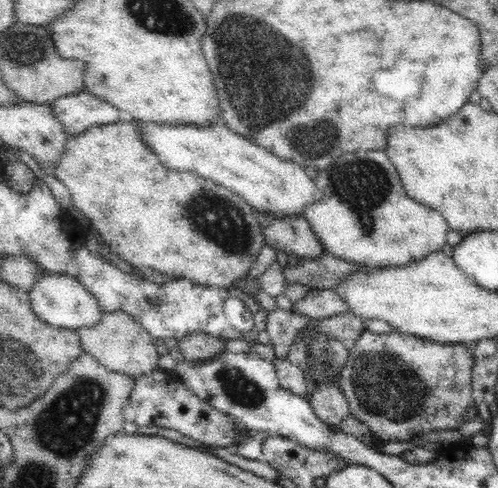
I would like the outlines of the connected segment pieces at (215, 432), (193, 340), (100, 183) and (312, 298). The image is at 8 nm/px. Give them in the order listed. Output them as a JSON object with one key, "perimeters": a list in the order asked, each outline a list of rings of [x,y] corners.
{"perimeters":[[[[156,369],[150,374],[137,376],[130,398],[123,408],[125,422],[138,426],[162,426],[176,430],[212,447],[226,447],[246,442],[252,437],[248,428],[233,416],[212,408],[206,400],[198,398],[189,385],[184,384],[172,371]]],[[[193,332],[178,341],[178,350],[188,361],[200,362],[226,350],[225,341],[202,332]]],[[[123,119],[68,138],[65,155],[51,174],[68,188],[71,204],[88,217],[90,230],[113,254],[118,254],[136,269],[152,268],[178,279],[188,279],[199,287],[228,290],[232,282],[244,278],[252,268],[264,244],[264,228],[257,221],[251,204],[210,179],[166,168],[158,161],[158,154],[146,145],[141,128],[137,128],[134,121]]],[[[314,289],[306,298],[294,301],[291,312],[319,321],[348,313],[349,305],[334,290]]]]}

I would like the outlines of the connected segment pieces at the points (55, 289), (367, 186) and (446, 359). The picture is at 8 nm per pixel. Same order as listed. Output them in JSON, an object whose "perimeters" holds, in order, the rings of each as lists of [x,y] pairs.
{"perimeters":[[[[48,273],[38,277],[35,281],[34,288],[29,290],[30,306],[34,314],[50,326],[59,329],[70,329],[75,331],[77,328],[93,327],[96,323],[101,322],[101,316],[105,313],[101,309],[101,304],[90,295],[80,281],[73,276],[62,275],[58,273]]],[[[384,151],[344,154],[326,168],[311,171],[311,176],[316,188],[322,191],[322,198],[306,206],[303,215],[328,254],[336,258],[366,267],[405,267],[426,258],[431,252],[440,251],[446,242],[446,232],[450,228],[445,217],[406,194],[397,168],[390,163]]],[[[392,329],[388,334],[365,330],[349,346],[349,355],[335,384],[349,402],[350,415],[368,426],[377,440],[410,441],[432,430],[457,429],[473,420],[477,409],[472,398],[471,372],[474,359],[468,346],[440,344]]]]}

